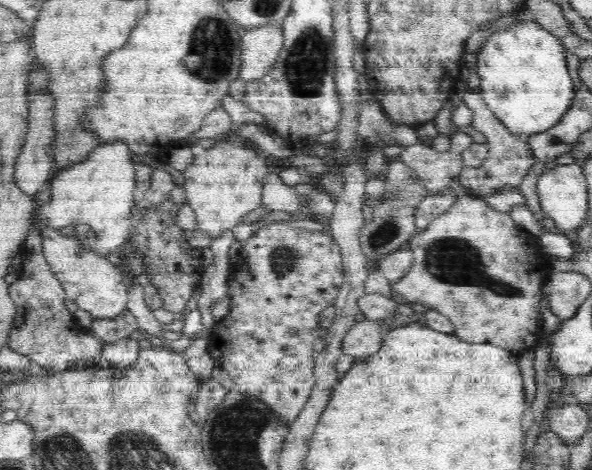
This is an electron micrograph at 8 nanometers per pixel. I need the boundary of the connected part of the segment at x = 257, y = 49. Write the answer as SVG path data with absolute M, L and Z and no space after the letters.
M281 22L248 29L241 36L239 77L250 82L266 75L277 60L284 42Z

